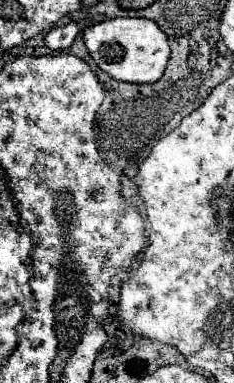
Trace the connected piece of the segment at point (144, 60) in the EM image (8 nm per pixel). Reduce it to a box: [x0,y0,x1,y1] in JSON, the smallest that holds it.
[83,17,169,83]

